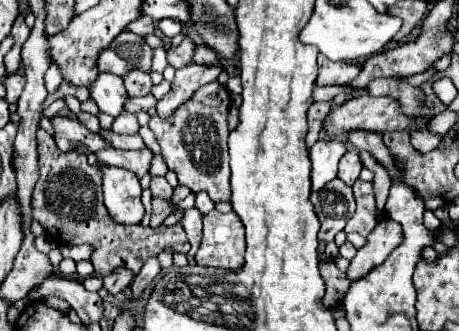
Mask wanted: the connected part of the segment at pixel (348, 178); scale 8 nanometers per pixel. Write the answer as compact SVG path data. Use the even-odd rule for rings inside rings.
M349 150L345 154L345 158L339 162L339 178L345 182L345 184L353 184L357 178L359 178L359 172L361 172L363 164L361 164L361 158L359 158L359 152L357 150Z

